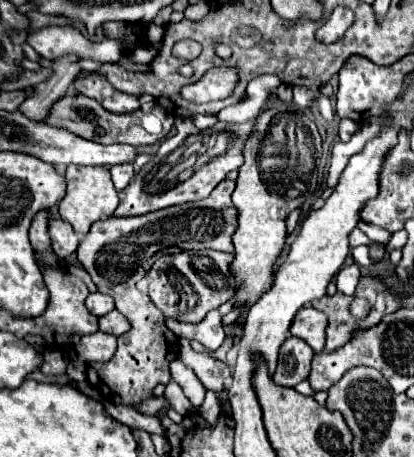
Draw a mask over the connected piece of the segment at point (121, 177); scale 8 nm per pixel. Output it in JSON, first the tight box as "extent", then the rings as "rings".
{"extent":[110,164,134,190],"rings":[[[132,164],[112,166],[110,174],[112,174],[112,182],[114,182],[116,190],[124,190],[128,186],[128,182],[132,180],[132,176],[134,176],[134,166]]]}

